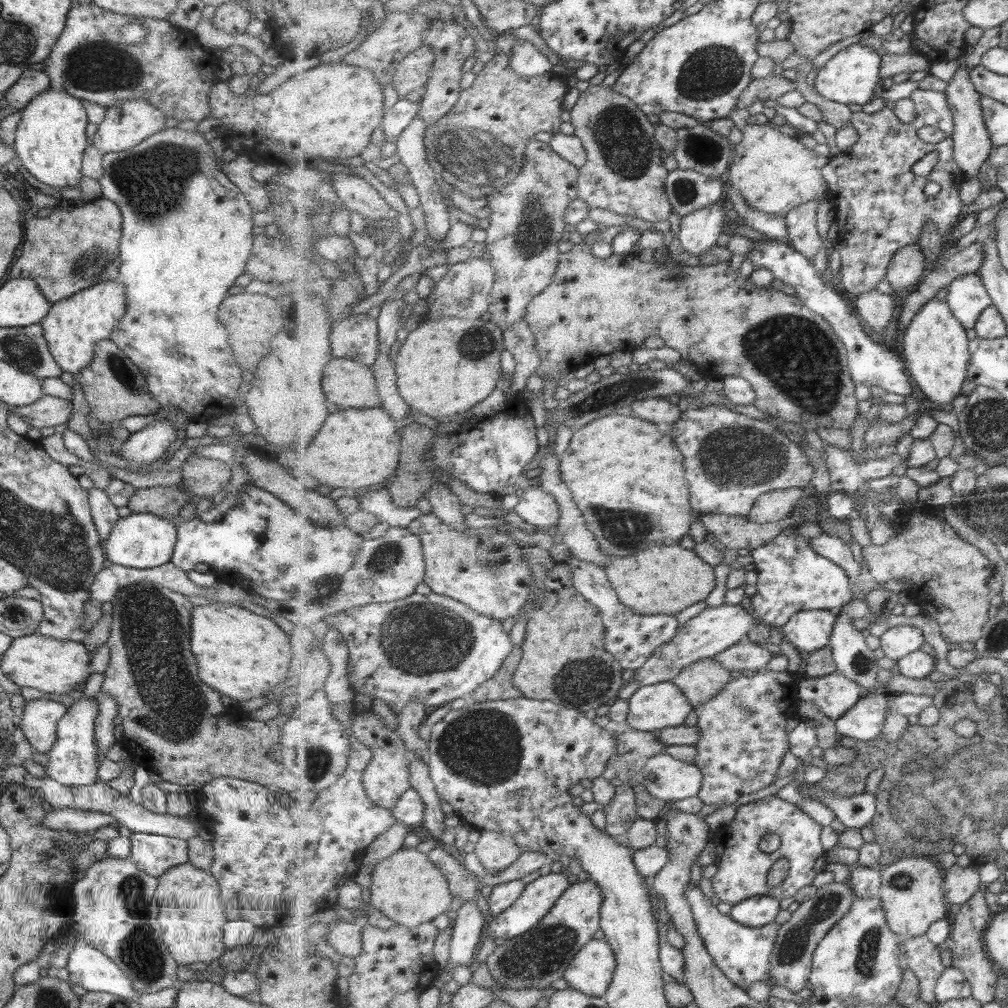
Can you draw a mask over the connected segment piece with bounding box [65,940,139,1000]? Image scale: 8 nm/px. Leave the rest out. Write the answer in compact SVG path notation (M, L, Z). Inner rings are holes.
M75 940L70 949L65 969L69 973L67 982L86 991L132 1000L139 995L114 962L81 940Z

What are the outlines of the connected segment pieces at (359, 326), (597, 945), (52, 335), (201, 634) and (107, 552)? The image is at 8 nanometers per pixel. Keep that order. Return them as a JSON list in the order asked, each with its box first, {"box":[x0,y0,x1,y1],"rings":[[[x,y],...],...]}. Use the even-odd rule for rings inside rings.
[{"box":[330,313,380,368],"rings":[[[353,313],[339,322],[335,322],[330,339],[335,357],[356,360],[371,368],[378,362],[380,355],[378,319],[369,318],[367,313]]]},{"box":[564,938,618,997],"rings":[[[605,938],[593,940],[571,961],[564,980],[572,988],[591,996],[603,997],[612,983],[618,968],[613,947]]]},{"box":[38,279,126,374],"rings":[[[119,279],[104,280],[92,284],[90,287],[79,289],[76,293],[71,293],[67,298],[50,303],[50,307],[38,323],[42,326],[43,338],[46,340],[48,351],[53,360],[59,365],[63,372],[71,374],[78,372],[93,356],[93,345],[95,341],[109,339],[111,329],[115,323],[123,316],[126,307],[124,288]]]},{"box":[191,602,296,705],"rings":[[[211,602],[191,608],[191,652],[199,670],[199,678],[213,686],[219,694],[231,698],[237,705],[253,696],[263,694],[271,686],[275,686],[281,678],[285,678],[291,658],[296,650],[289,648],[287,636],[267,618],[251,614],[237,604]]]},{"box":[103,513,176,569],"rings":[[[129,513],[111,528],[107,540],[104,540],[103,555],[108,564],[131,569],[151,569],[170,562],[171,551],[176,541],[174,521],[165,520],[147,513]]]}]

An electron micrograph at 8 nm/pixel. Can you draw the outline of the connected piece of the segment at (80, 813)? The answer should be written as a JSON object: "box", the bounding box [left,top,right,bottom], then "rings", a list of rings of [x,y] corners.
{"box":[42,808,115,833],"rings":[[[59,808],[48,812],[43,817],[42,823],[50,829],[92,833],[115,821],[109,813],[79,810],[78,808]]]}

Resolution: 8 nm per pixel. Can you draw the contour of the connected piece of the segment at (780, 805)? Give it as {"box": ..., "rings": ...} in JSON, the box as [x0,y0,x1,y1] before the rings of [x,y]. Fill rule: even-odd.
{"box":[711,795,828,906],"rings":[[[768,795],[758,801],[751,801],[735,810],[733,820],[723,828],[717,830],[713,838],[715,850],[719,855],[718,871],[711,878],[713,891],[719,901],[735,906],[748,900],[751,896],[776,897],[779,901],[795,896],[801,888],[811,886],[815,876],[828,870],[827,851],[821,842],[823,827],[809,814],[795,804],[782,800],[777,795]],[[769,832],[780,835],[781,844],[773,853],[759,850],[759,842]],[[782,858],[791,861],[789,876],[781,886],[768,886],[767,875],[775,862]]]}

